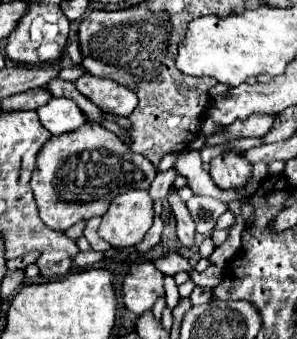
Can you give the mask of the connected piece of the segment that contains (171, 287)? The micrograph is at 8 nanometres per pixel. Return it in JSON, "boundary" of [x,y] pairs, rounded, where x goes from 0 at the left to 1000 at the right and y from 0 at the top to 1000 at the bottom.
{"boundary":[[[572,811],[552,817],[552,853],[559,853],[559,894],[566,894],[572,912],[586,912],[599,882],[606,882],[606,870],[599,870],[599,841],[586,835],[586,823]]]}

